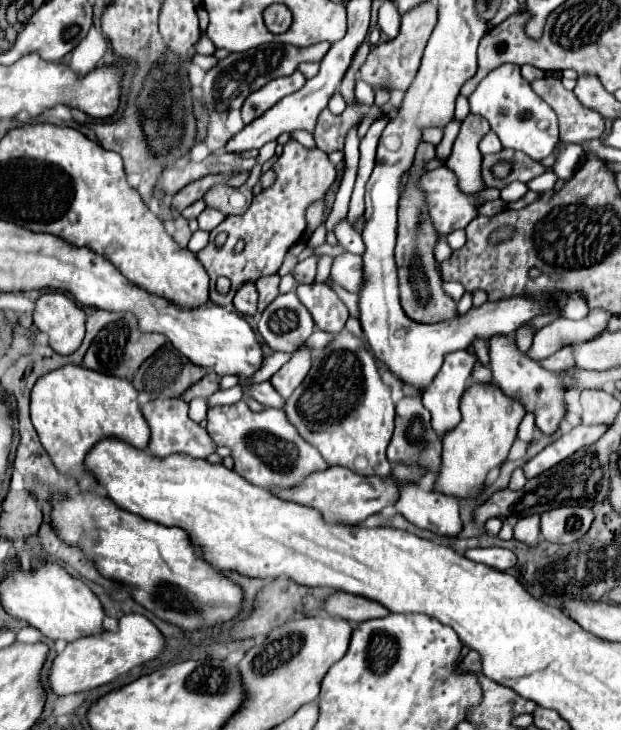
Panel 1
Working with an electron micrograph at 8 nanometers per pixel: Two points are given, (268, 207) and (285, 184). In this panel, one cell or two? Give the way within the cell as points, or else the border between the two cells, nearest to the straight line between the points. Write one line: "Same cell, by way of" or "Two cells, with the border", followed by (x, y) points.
Same cell, by way of (268, 197)

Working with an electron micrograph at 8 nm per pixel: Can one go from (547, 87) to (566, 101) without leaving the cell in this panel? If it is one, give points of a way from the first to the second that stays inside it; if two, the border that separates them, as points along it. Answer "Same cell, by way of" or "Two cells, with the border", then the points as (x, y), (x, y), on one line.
Same cell, by way of (552, 101)

